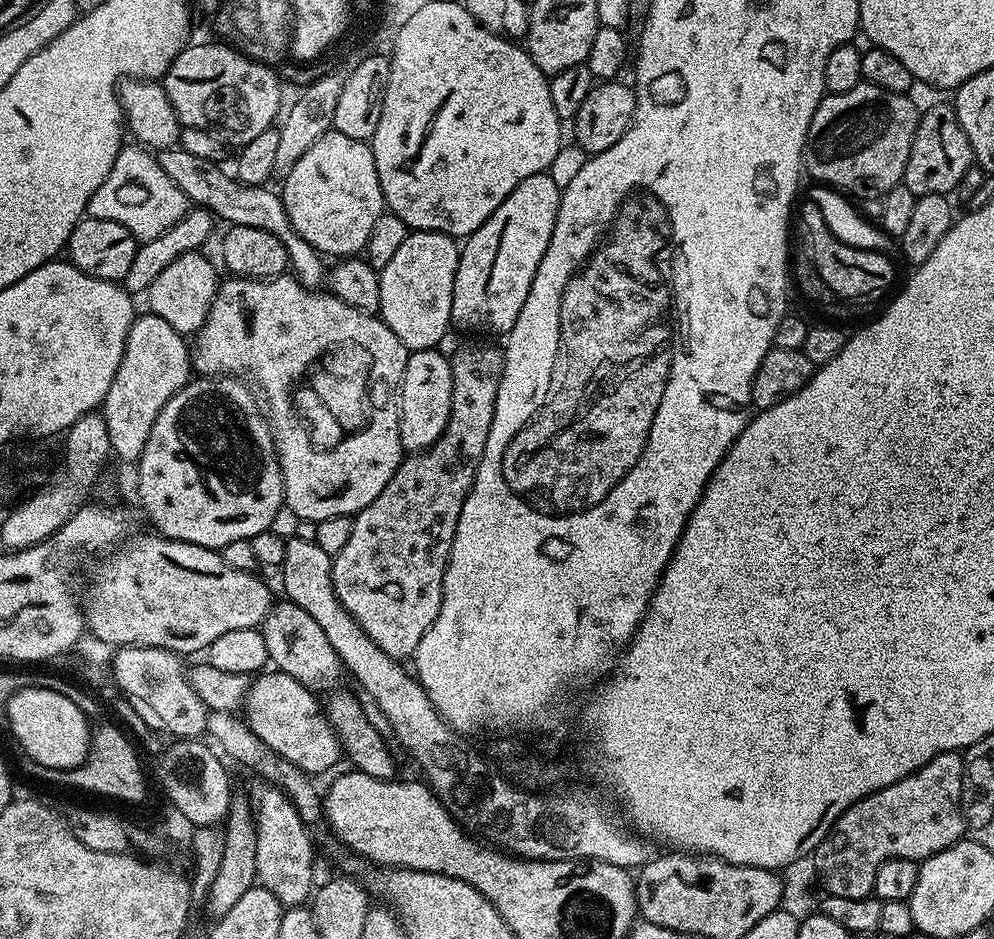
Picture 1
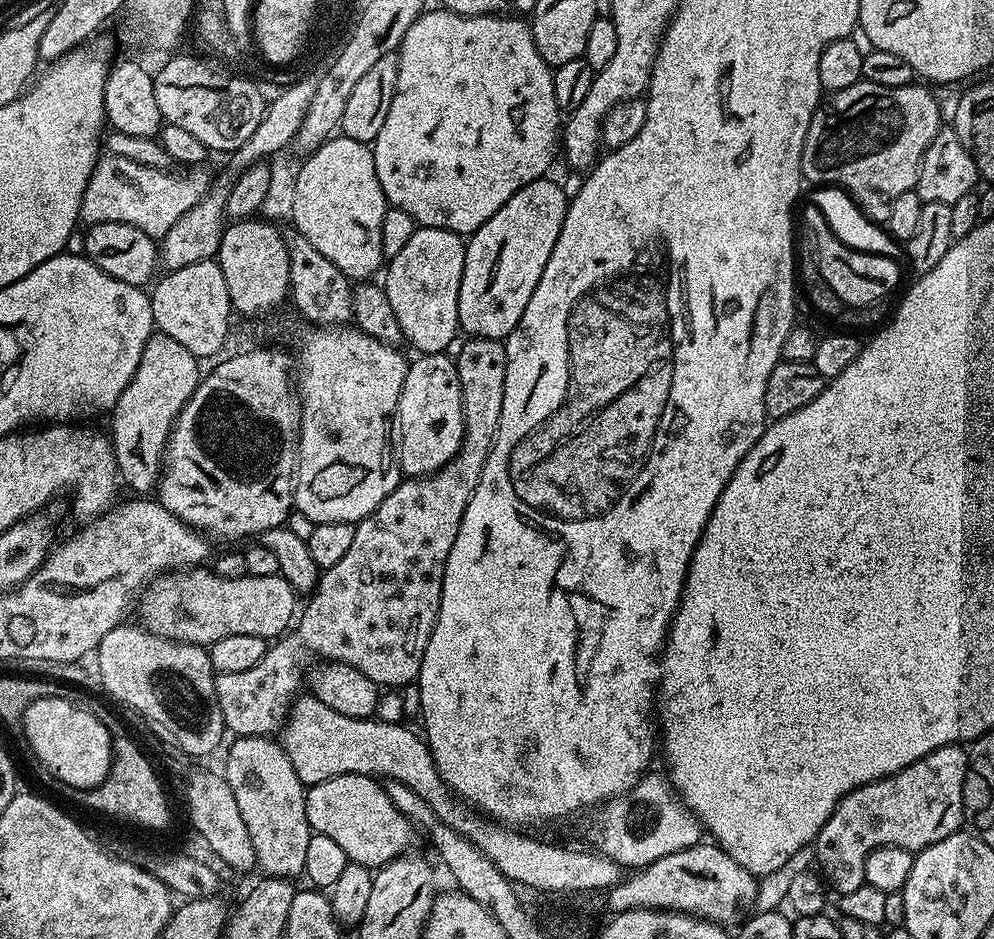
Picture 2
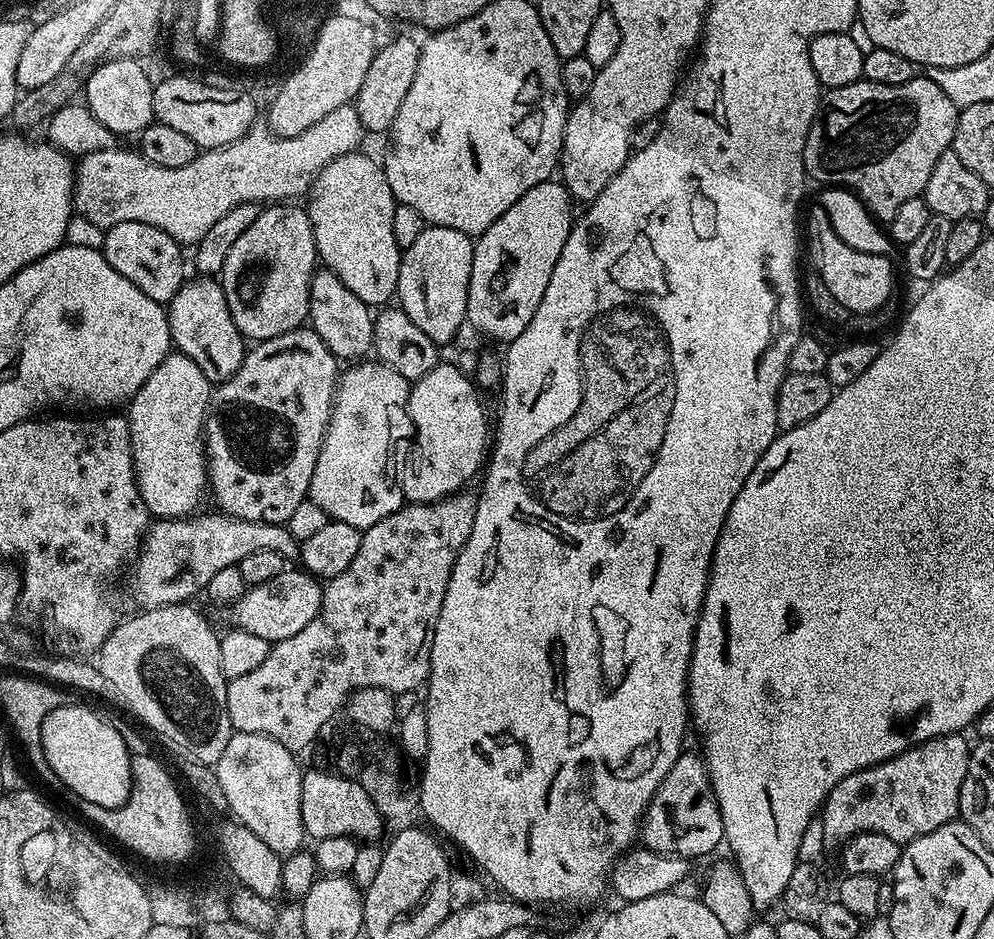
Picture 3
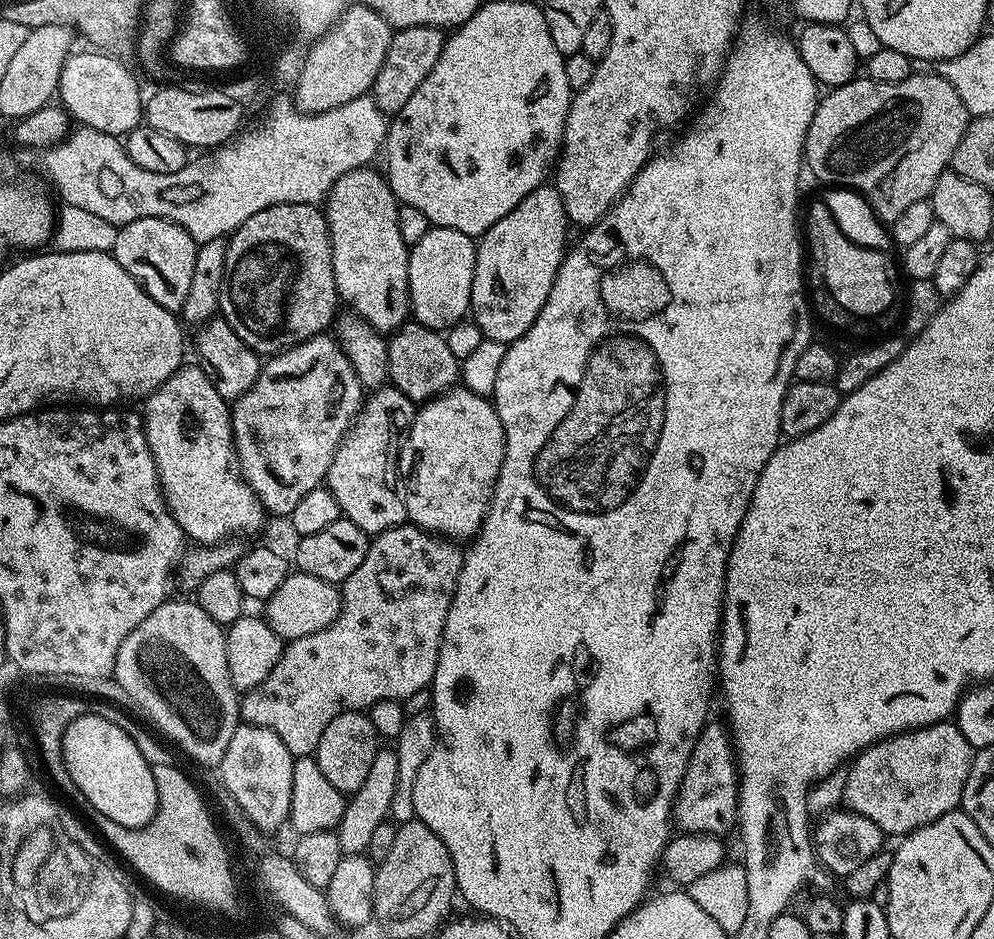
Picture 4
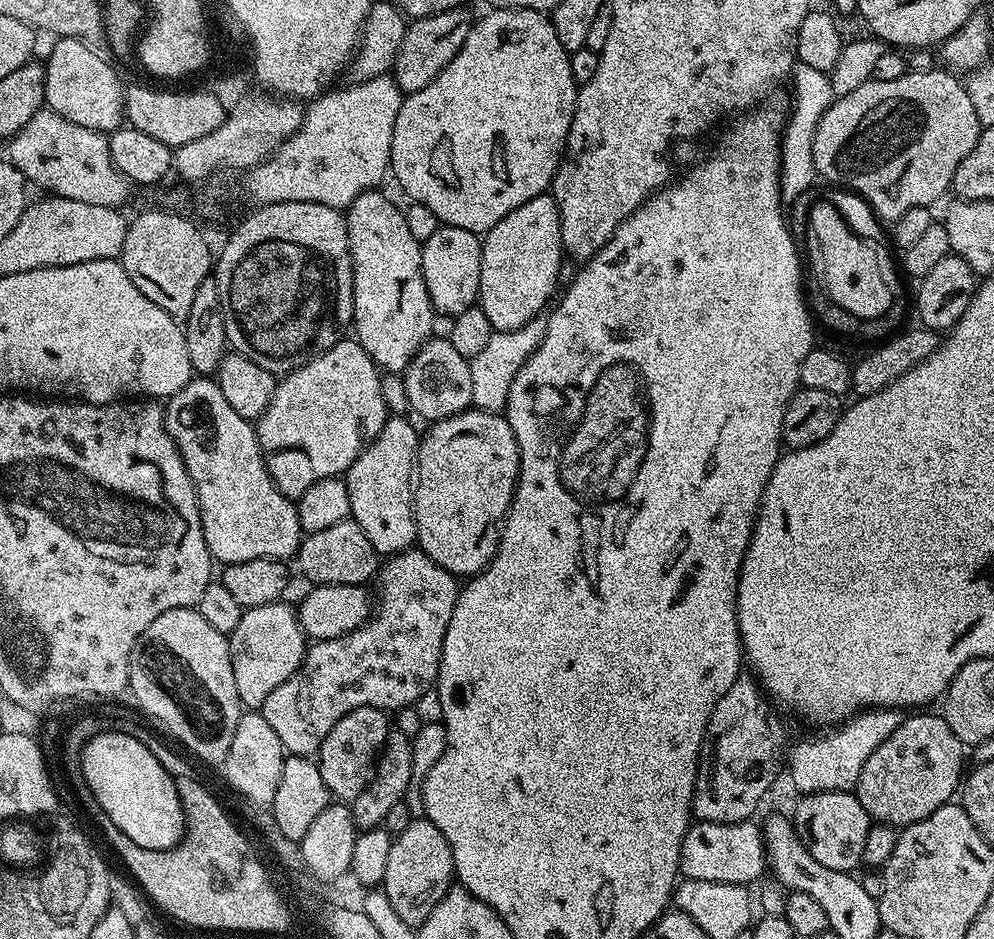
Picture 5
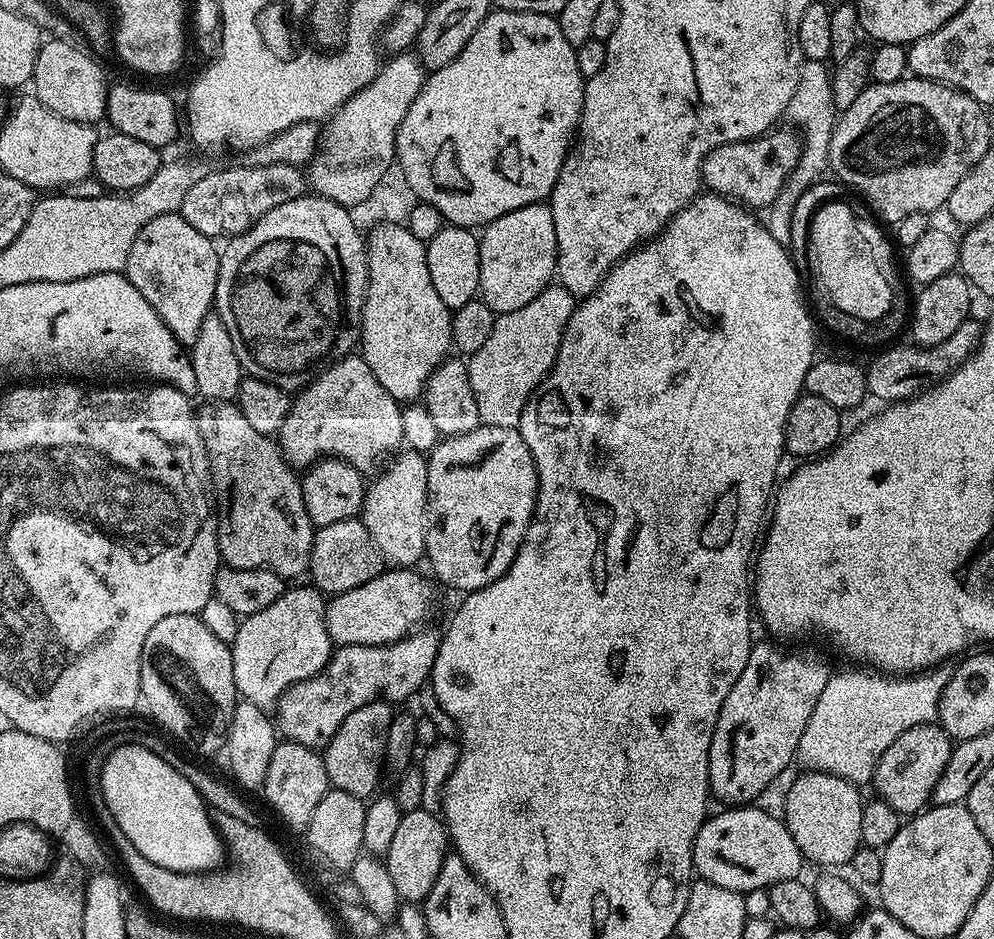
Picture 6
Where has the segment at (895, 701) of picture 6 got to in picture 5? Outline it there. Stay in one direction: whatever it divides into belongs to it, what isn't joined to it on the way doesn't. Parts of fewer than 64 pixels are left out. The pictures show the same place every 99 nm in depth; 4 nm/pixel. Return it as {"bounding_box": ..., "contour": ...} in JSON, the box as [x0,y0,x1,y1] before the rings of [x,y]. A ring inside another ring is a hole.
{"bounding_box":[786,708,901,796],"contour":[[[869,708],[821,731],[824,732],[821,736],[808,736],[797,744],[795,741],[786,760],[786,776],[788,772],[797,793],[805,796],[815,792],[853,791],[866,758],[870,758],[870,754],[874,754],[874,750],[878,750],[878,746],[882,746],[882,742],[886,742],[886,738],[890,738],[894,730],[898,730],[901,719],[901,713],[897,709]]]}

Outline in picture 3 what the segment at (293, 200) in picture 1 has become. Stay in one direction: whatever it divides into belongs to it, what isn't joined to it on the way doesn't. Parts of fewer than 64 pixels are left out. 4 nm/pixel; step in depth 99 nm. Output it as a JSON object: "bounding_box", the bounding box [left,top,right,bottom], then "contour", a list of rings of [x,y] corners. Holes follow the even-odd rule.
{"bounding_box":[306,150,402,306],"contour":[[[357,150],[355,152],[347,152],[338,158],[334,158],[327,166],[323,168],[311,188],[306,193],[306,211],[310,222],[312,223],[312,230],[314,232],[314,242],[316,243],[316,254],[319,263],[331,270],[334,274],[338,274],[338,278],[346,286],[346,290],[354,290],[354,294],[358,294],[358,298],[362,298],[362,302],[369,306],[384,306],[389,303],[396,295],[396,287],[398,286],[398,270],[400,269],[400,257],[402,249],[394,242],[394,210],[396,209],[396,199],[390,190],[390,182],[386,182],[386,174],[383,167],[379,163],[376,164],[370,157],[364,153],[364,150]]]}

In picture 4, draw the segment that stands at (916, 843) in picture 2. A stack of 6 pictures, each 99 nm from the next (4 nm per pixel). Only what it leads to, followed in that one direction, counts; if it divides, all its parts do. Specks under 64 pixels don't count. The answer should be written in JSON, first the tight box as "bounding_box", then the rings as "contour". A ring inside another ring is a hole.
{"bounding_box":[843,722,974,838],"contour":[[[955,722],[928,724],[925,728],[912,728],[897,736],[888,736],[877,744],[871,744],[863,752],[856,753],[847,765],[843,807],[849,812],[862,814],[862,818],[870,818],[870,822],[874,822],[874,826],[878,826],[889,837],[903,838],[909,832],[942,818],[942,814],[957,811],[961,807],[960,799],[970,774],[973,755],[974,749],[970,742],[966,742]]]}

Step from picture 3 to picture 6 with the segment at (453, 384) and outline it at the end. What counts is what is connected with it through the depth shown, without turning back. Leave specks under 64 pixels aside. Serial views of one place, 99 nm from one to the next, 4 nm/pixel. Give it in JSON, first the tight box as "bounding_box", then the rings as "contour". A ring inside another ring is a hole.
{"bounding_box":[424,424,538,594],"contour":[[[481,424],[466,434],[446,436],[427,453],[428,477],[428,533],[424,554],[426,564],[432,567],[431,575],[448,588],[457,588],[460,594],[477,592],[490,582],[498,582],[514,562],[524,541],[532,515],[536,509],[538,476],[534,458],[522,442],[519,427]]]}

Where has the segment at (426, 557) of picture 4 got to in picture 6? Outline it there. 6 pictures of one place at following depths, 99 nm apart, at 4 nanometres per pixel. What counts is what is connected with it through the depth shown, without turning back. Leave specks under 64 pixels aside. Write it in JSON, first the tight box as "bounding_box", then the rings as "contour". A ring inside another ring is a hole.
{"bounding_box":[274,627,441,750],"contour":[[[425,627],[417,630],[411,636],[405,636],[403,640],[396,644],[386,644],[384,646],[346,646],[339,645],[333,651],[332,657],[328,660],[328,665],[323,672],[317,676],[298,682],[290,686],[281,694],[280,699],[274,705],[274,720],[278,725],[278,732],[285,741],[301,744],[307,748],[324,750],[331,739],[334,738],[340,723],[348,714],[358,710],[360,706],[375,702],[375,700],[395,702],[394,700],[404,700],[407,696],[415,697],[421,691],[420,683],[429,679],[432,663],[438,654],[441,633],[434,629]]]}

